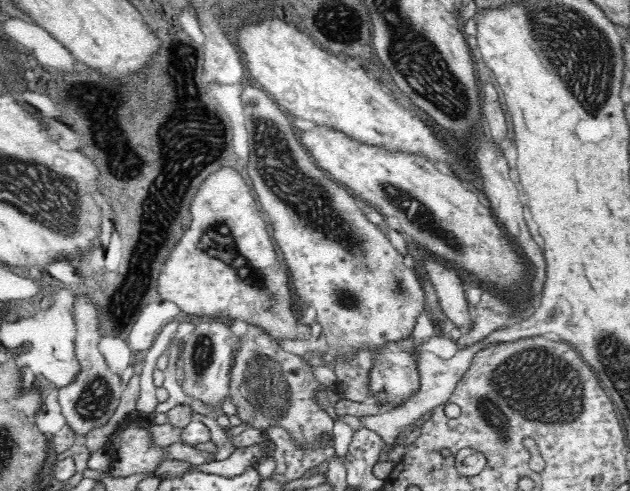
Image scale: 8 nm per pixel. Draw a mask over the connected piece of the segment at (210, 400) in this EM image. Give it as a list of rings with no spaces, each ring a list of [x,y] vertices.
[[[204,318],[204,323],[196,325],[196,328],[186,335],[186,349],[179,358],[184,368],[182,379],[185,381],[180,382],[184,394],[208,406],[219,406],[230,393],[231,366],[236,353],[236,339],[230,325],[226,325],[221,319]]]

